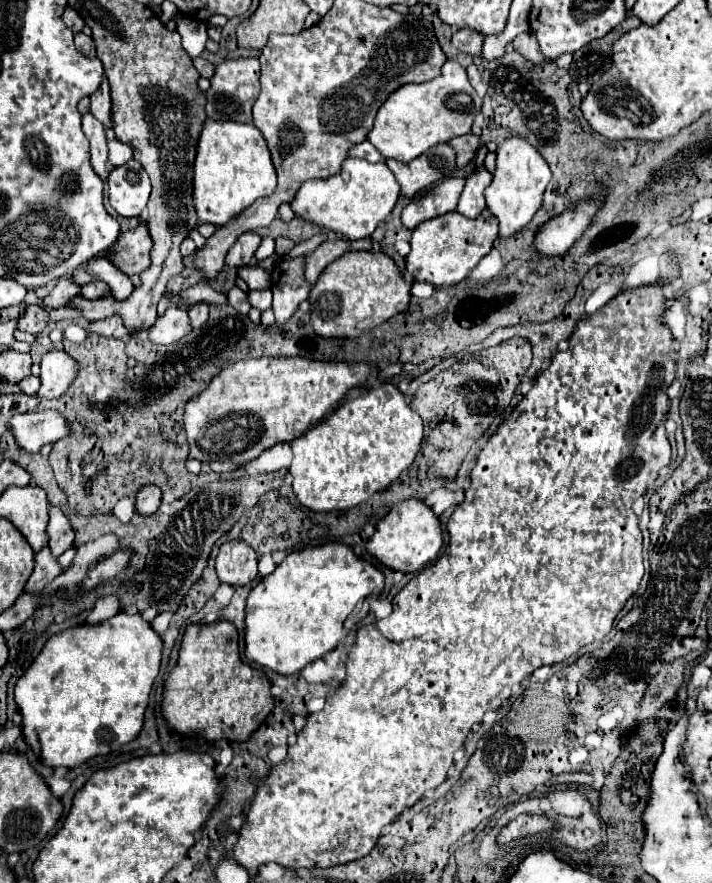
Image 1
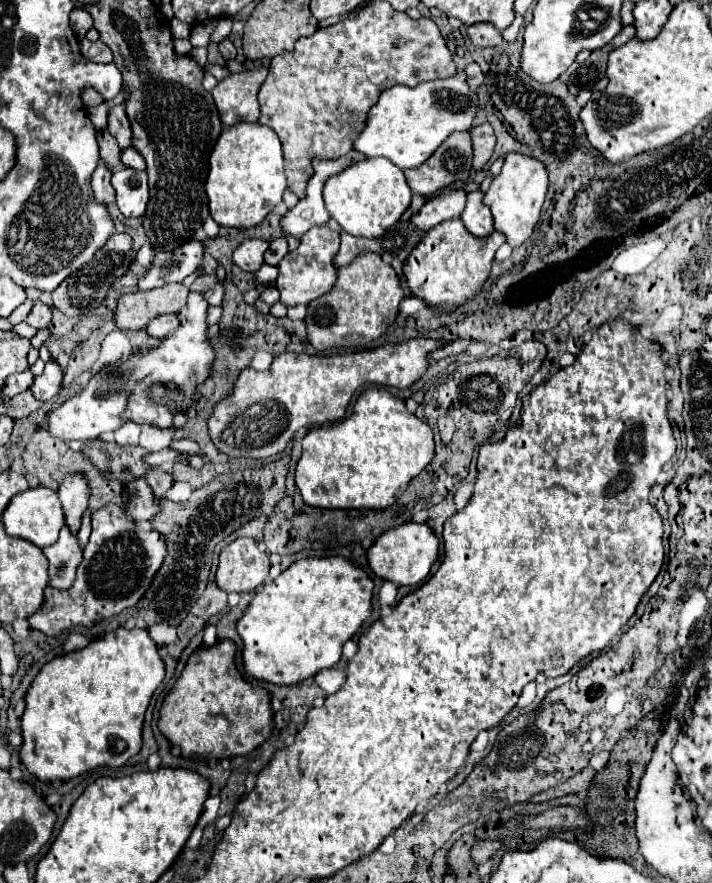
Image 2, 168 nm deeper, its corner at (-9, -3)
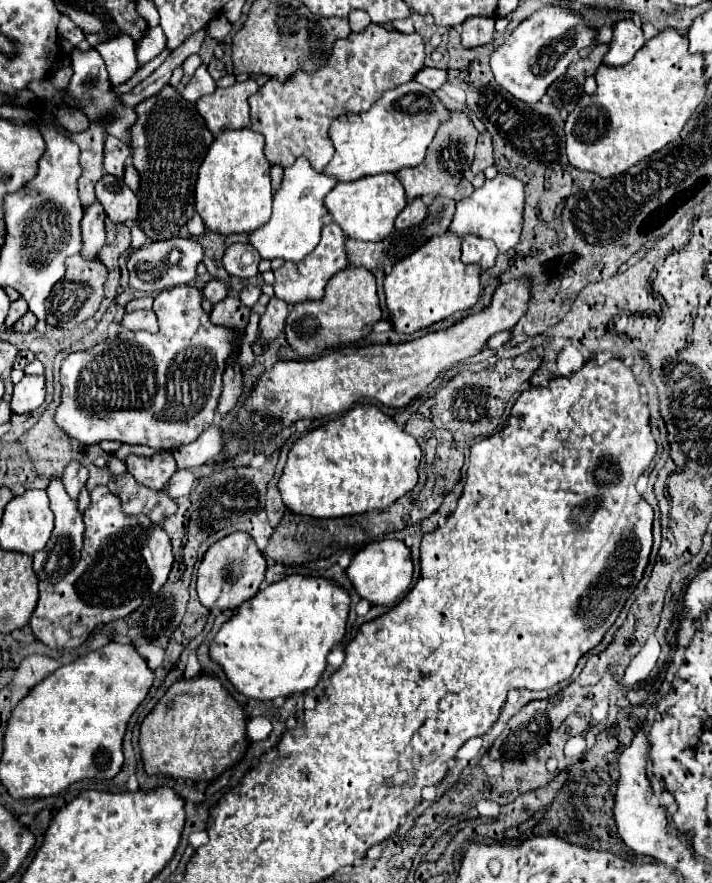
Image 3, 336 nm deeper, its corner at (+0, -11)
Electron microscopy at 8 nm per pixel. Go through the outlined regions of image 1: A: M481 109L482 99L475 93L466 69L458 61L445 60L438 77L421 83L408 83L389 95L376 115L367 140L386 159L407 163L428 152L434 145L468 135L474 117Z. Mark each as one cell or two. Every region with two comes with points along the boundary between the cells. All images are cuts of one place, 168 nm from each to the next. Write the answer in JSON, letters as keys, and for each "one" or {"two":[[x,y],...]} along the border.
{"A":"one"}

